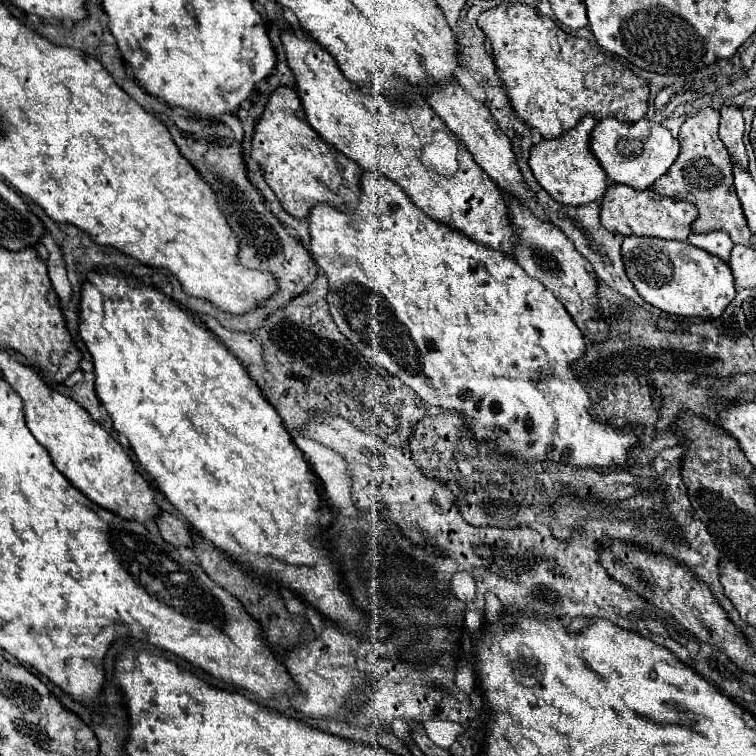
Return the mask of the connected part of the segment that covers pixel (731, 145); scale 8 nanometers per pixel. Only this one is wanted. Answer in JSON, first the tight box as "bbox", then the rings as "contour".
{"bbox":[719,105,748,169],"contour":[[[727,105],[727,107],[721,107],[719,113],[721,113],[721,125],[719,125],[721,141],[725,143],[732,161],[745,169],[748,168],[748,157],[743,142],[741,109],[735,105]]]}

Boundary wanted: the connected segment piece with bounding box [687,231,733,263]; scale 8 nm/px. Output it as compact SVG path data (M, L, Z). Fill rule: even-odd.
M713 231L713 233L691 233L689 239L687 239L691 245L719 257L721 261L729 263L729 257L731 257L731 249L733 249L733 241L727 233L721 233L721 231Z

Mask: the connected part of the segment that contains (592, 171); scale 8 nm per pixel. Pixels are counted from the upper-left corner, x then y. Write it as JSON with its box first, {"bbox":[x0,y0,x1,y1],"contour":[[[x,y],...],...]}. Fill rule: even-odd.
{"bbox":[529,115,607,207],"contour":[[[587,115],[571,131],[563,133],[557,139],[543,139],[539,145],[535,145],[531,149],[529,167],[531,167],[537,183],[561,205],[583,207],[595,199],[603,199],[603,195],[607,191],[607,175],[589,149],[589,133],[595,127],[595,123],[597,121]]]}

